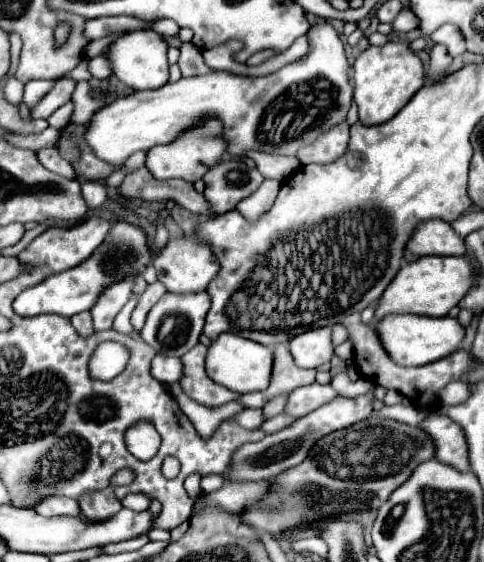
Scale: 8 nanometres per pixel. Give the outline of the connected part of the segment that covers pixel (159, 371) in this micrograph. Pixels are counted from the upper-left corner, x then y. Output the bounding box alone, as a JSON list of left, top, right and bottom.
[152,356,182,384]

